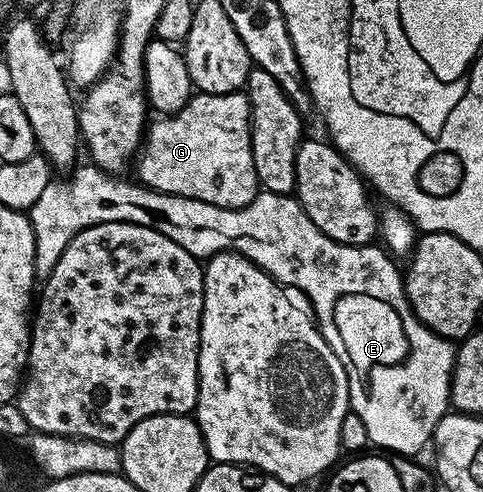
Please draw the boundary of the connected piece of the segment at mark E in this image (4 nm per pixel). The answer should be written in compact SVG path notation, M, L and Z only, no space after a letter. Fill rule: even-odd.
M94 165L88 168L87 175L77 176L72 187L59 181L45 185L41 197L33 201L29 210L35 246L35 274L40 280L47 279L49 273L53 273L53 265L57 265L61 253L65 253L65 245L69 245L71 238L94 223L132 223L148 227L169 237L169 241L177 241L185 253L200 261L206 261L222 251L236 251L261 268L276 283L287 289L296 287L308 299L306 302L320 333L325 337L329 349L337 353L345 369L349 407L365 424L369 444L384 447L379 448L384 452L396 451L399 457L415 457L426 443L428 446L432 442L435 426L449 411L456 348L452 340L433 333L416 317L411 302L407 300L404 276L400 268L399 271L395 268L396 260L382 246L354 247L325 237L325 233L321 233L321 229L309 221L294 194L282 195L260 190L253 201L249 201L249 205L222 207L209 205L209 201L193 197L167 195L135 181L125 183L121 180L123 178Z

